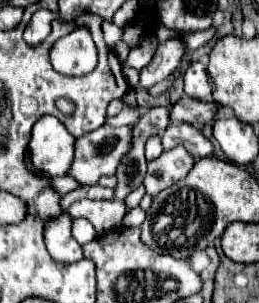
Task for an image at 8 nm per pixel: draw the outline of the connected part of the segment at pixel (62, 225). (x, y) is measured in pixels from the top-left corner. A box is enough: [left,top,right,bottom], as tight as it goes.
[44,212,84,262]

